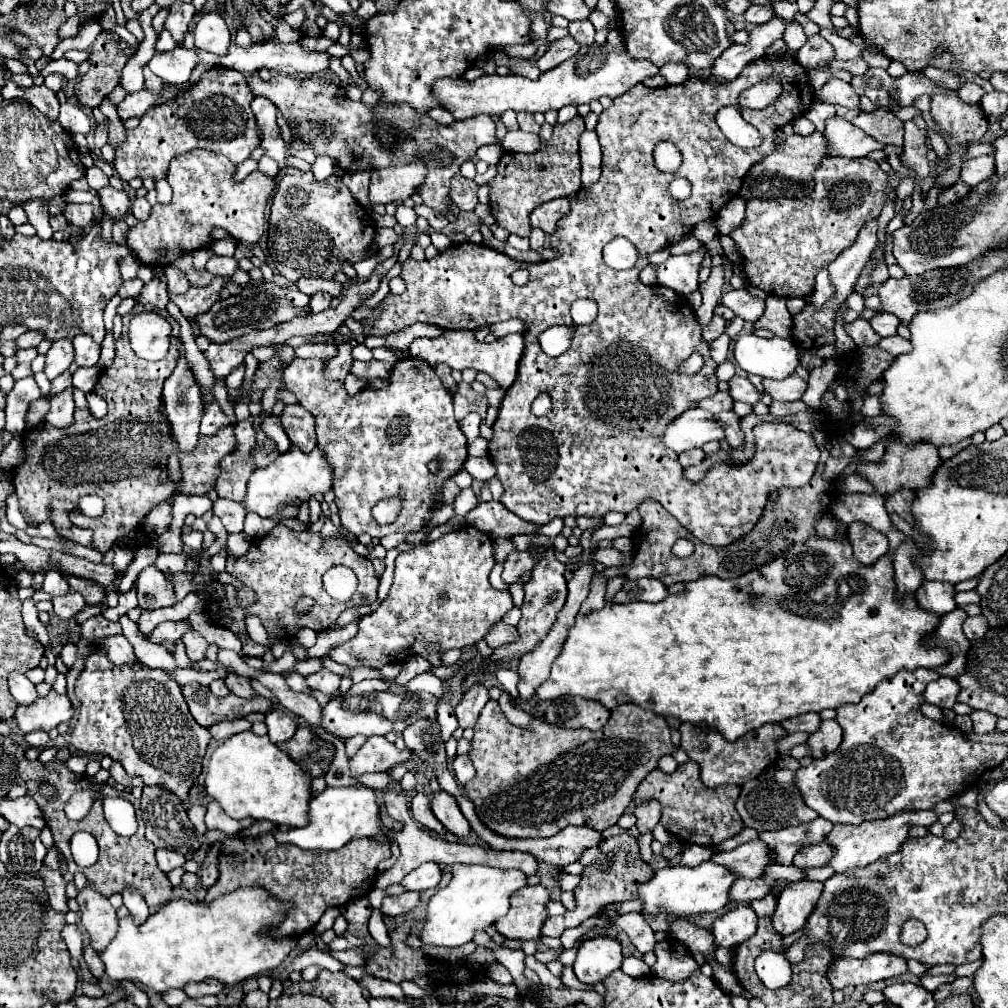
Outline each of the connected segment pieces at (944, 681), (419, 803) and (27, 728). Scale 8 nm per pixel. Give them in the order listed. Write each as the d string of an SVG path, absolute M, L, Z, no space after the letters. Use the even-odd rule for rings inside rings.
M940 677L928 683L926 691L922 693L922 697L928 703L938 705L940 709L950 709L956 703L956 695L958 695L958 685L956 685L956 679L952 677Z
M418 793L412 799L410 802L410 812L420 825L428 827L430 831L436 831L436 833L444 833L446 831L442 827L442 823L438 823L438 820L434 816L431 810L430 800L425 793Z
M52 689L50 695L38 697L32 705L18 705L14 717L22 733L50 731L52 727L70 721L74 717L74 709L66 695Z

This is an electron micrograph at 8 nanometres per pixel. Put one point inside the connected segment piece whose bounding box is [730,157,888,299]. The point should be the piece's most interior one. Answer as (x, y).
(783, 243)

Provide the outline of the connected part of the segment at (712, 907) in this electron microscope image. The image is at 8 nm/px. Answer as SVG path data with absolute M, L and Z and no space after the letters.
M704 861L702 865L690 869L690 867L664 867L656 871L656 875L642 883L638 887L636 899L642 903L642 913L656 917L656 915L666 915L666 917L690 917L690 915L700 915L700 913L710 913L726 907L728 903L728 889L730 883L734 883L734 875L726 871L726 867L718 867L716 863Z

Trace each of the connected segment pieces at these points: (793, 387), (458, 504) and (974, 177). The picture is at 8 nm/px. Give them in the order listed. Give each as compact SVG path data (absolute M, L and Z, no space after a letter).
M790 375L786 379L764 379L764 391L776 401L798 401L806 391L806 381L798 375Z
M466 489L466 491L462 491L462 493L454 499L452 505L454 506L454 513L456 513L456 515L466 517L466 513L478 505L478 499L476 499L476 495L474 495L472 489Z
M982 155L982 157L976 157L976 159L964 161L960 179L962 179L966 185L974 187L974 185L978 185L982 179L988 179L992 173L994 173L994 157L992 157L992 155Z

